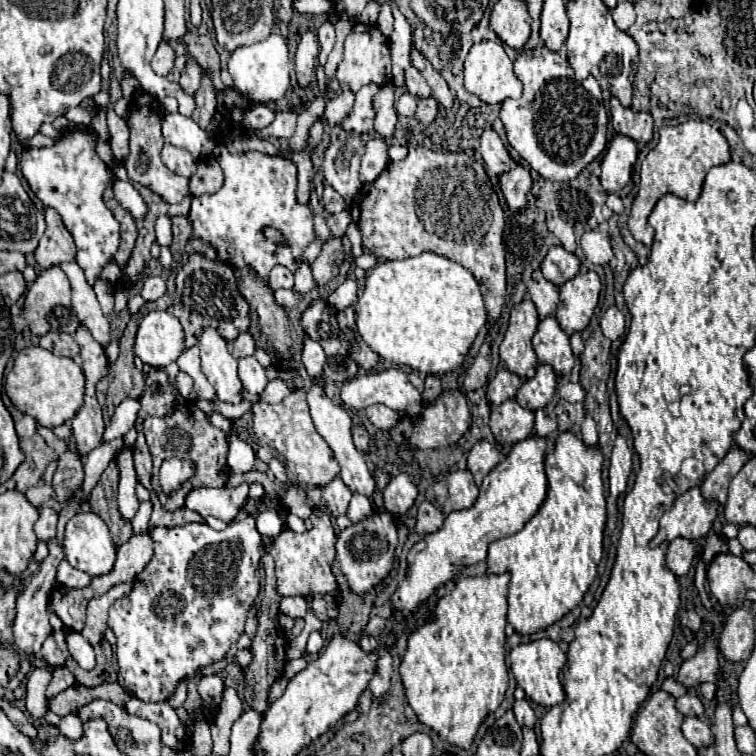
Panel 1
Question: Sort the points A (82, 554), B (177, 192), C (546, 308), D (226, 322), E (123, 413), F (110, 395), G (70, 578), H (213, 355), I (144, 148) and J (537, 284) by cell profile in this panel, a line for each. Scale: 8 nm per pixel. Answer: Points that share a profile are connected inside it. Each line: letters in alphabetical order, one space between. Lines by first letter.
A
B I
C J
D
E
F
G
H

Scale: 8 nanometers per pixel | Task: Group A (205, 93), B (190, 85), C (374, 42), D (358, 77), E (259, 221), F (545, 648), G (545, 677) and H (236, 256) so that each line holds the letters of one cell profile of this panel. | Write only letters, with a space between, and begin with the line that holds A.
A
B
C D
E H
F G

